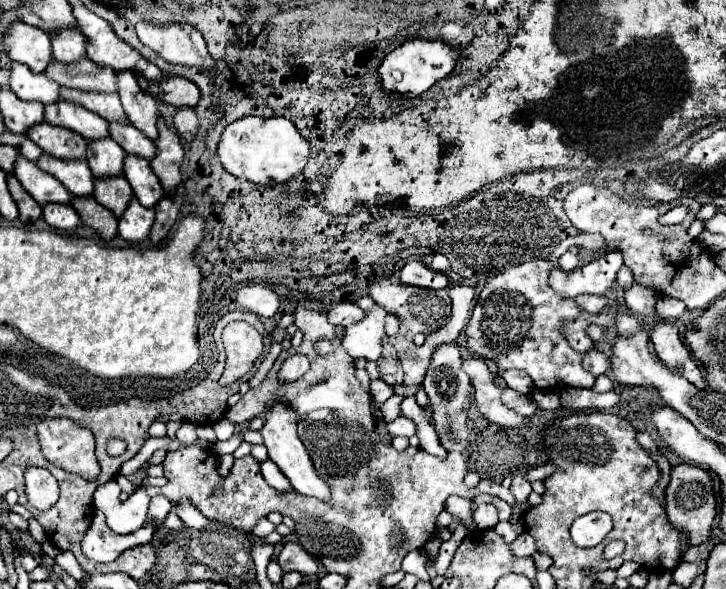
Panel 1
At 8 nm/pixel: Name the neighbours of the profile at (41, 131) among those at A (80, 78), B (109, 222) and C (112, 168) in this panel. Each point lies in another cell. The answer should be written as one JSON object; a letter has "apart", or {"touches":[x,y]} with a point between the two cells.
{"A":"apart","B":"apart","C":{"touches":[86,150]}}

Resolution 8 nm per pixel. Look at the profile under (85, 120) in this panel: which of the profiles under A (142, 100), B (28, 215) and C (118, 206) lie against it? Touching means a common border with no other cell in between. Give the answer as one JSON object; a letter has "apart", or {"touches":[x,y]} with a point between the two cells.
{"A":"apart","B":"apart","C":"apart"}

